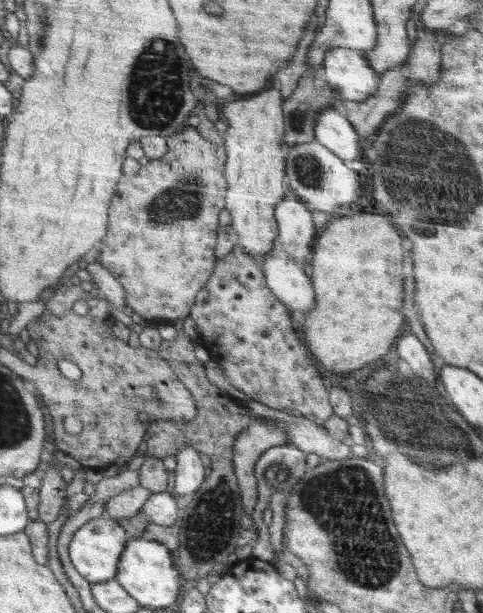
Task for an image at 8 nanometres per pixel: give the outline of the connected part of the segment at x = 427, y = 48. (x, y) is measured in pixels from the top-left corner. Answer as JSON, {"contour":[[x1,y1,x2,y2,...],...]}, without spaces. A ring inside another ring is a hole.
{"contour":[[422,21,416,22,417,39,411,45,406,65,412,79,432,84,440,78,442,44,436,42,434,32]]}

